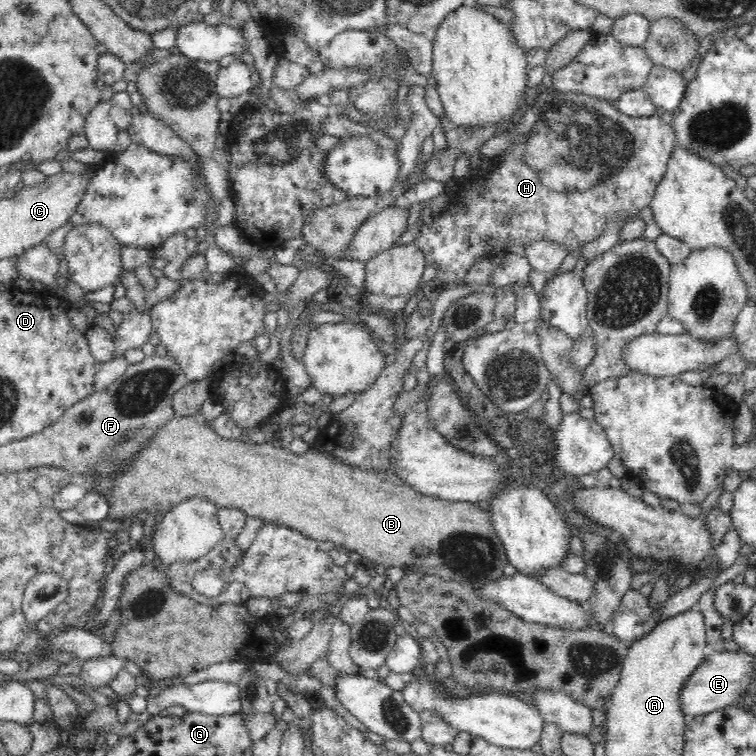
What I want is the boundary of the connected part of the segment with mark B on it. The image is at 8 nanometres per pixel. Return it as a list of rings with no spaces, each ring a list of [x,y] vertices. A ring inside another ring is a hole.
[[[180,415],[174,416],[169,420],[170,424],[166,424],[166,428],[162,428],[162,432],[158,432],[158,436],[154,438],[154,444],[150,448],[146,448],[146,452],[142,452],[142,456],[138,456],[138,460],[134,460],[134,468],[130,468],[130,472],[126,472],[126,476],[118,475],[116,478],[116,487],[113,488],[114,494],[108,496],[107,502],[109,503],[109,517],[110,520],[132,520],[140,512],[152,513],[156,511],[157,523],[163,520],[163,517],[180,501],[190,499],[194,496],[204,496],[210,498],[214,504],[218,507],[236,507],[248,517],[262,518],[262,521],[267,523],[284,524],[304,536],[310,539],[316,540],[319,543],[331,541],[335,543],[336,547],[339,547],[346,552],[358,552],[362,560],[370,562],[376,562],[381,568],[389,566],[398,567],[403,569],[404,572],[418,572],[422,576],[438,576],[439,579],[444,581],[456,581],[461,585],[471,585],[478,589],[485,586],[486,583],[504,578],[504,566],[510,563],[508,555],[506,555],[506,547],[498,537],[498,533],[494,531],[493,517],[490,512],[486,510],[480,510],[478,506],[474,506],[472,503],[459,503],[452,502],[450,500],[443,500],[442,498],[432,497],[424,493],[418,493],[416,488],[412,488],[405,480],[402,480],[397,474],[383,473],[378,471],[362,471],[358,469],[352,469],[352,467],[346,466],[344,463],[338,462],[338,459],[330,458],[330,455],[322,454],[320,451],[316,451],[309,448],[305,453],[297,455],[290,451],[289,448],[277,447],[274,442],[268,443],[254,443],[247,441],[228,440],[222,438],[214,432],[214,430],[208,427],[208,424],[203,422],[199,416],[186,416]]]

